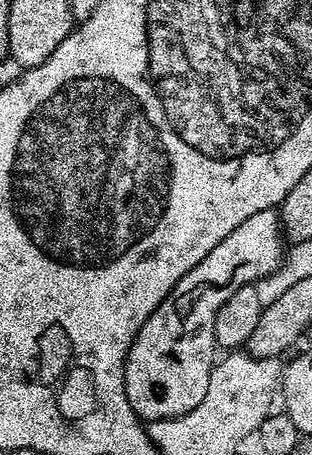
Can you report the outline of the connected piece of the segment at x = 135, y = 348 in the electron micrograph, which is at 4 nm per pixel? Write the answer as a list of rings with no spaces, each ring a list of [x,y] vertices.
[[[276,209],[255,212],[231,232],[231,236],[223,236],[187,276],[183,276],[171,288],[171,292],[161,301],[159,308],[151,312],[151,316],[139,328],[135,340],[129,349],[129,355],[125,361],[125,391],[131,408],[137,417],[149,422],[158,422],[164,418],[183,416],[196,408],[207,393],[207,380],[211,380],[211,372],[215,365],[213,350],[217,346],[215,340],[215,316],[223,304],[227,304],[227,296],[231,292],[239,292],[239,288],[252,286],[259,278],[265,278],[275,273],[283,261],[283,231]]]

